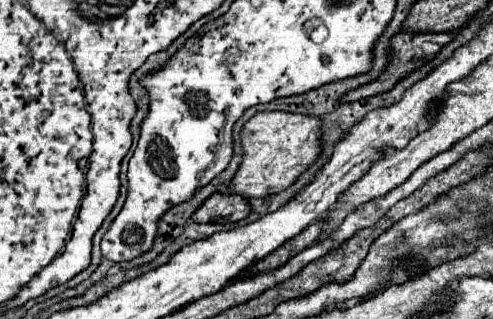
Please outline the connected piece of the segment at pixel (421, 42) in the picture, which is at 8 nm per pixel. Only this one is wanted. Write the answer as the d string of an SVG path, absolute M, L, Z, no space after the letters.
M402 30L400 34L396 34L396 36L392 38L392 60L390 60L386 72L384 72L378 80L374 80L372 84L366 84L366 86L360 86L360 88L356 88L356 90L350 90L348 94L342 96L342 100L344 100L344 102L354 102L354 100L360 100L360 98L368 98L368 96L376 96L376 94L388 92L392 84L396 86L398 80L406 78L410 72L414 72L414 70L420 68L422 64L430 62L430 60L442 50L442 46L446 46L454 36L456 36L454 32L444 32L444 34L424 32L424 34L420 34L420 32L406 32L406 30Z

